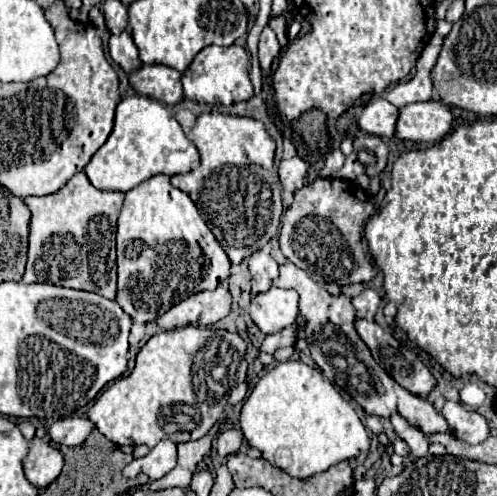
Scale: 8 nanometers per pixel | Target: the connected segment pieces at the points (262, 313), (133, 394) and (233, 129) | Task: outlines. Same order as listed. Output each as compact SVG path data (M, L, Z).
M272 287L250 303L250 317L264 335L290 327L298 317L298 295L292 289Z
M194 325L160 331L138 351L134 371L112 381L96 397L88 409L88 419L118 445L154 447L162 439L174 443L200 439L224 415L228 393L238 383L238 373L246 371L244 353L246 343L242 337L228 331Z
M222 113L198 115L188 139L198 147L202 163L190 173L174 175L172 185L190 195L230 263L238 265L278 233L282 187L274 171L276 145L260 121Z

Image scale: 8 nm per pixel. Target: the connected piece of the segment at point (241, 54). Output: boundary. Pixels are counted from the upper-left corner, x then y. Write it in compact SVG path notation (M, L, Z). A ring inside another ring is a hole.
M236 43L230 47L208 45L194 57L192 65L182 75L184 97L198 103L220 103L220 105L248 101L254 95L249 77L249 66L250 55L243 46Z

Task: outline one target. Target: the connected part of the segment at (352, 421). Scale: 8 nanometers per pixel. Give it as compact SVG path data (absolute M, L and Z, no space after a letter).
M292 359L280 361L272 371L260 377L260 381L254 385L254 389L250 391L248 399L242 405L240 427L250 447L258 449L262 457L272 465L278 463L274 467L298 479L310 479L318 473L324 473L340 461L354 459L360 453L368 453L370 447L370 437L360 417L356 415L356 411L350 407L349 401L342 396L335 385L330 380L324 379L320 369Z

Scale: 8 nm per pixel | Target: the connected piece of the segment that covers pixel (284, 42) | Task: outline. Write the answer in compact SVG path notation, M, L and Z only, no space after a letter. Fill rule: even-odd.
M280 15L280 17L276 17L276 19L270 19L268 25L276 31L276 37L278 37L278 43L282 45L282 49L286 49L286 47L288 47L288 37L286 37L286 17Z

